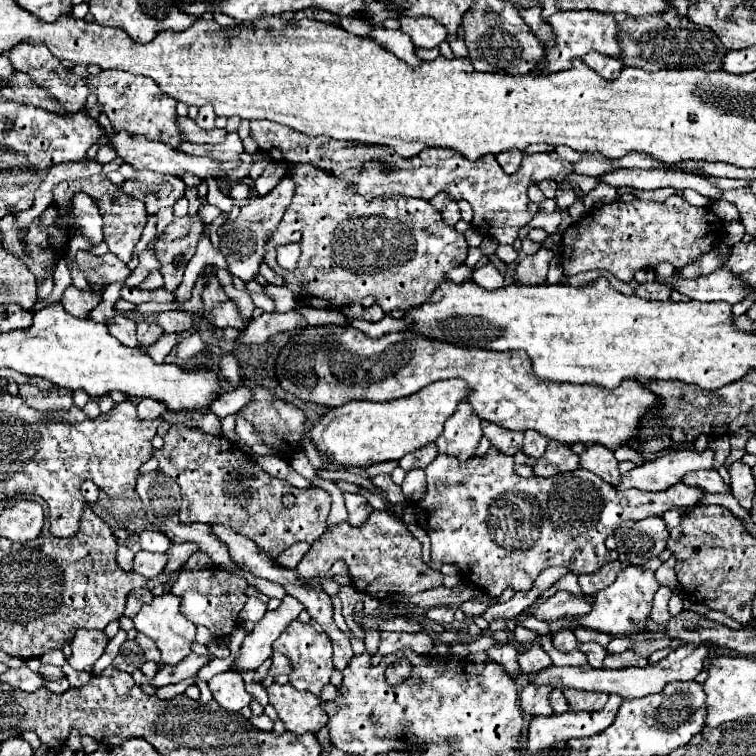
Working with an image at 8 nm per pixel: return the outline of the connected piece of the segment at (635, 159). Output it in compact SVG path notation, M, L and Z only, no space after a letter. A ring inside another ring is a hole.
M627 154L625 158L621 158L621 160L613 160L617 166L621 166L621 168L655 168L655 164L659 164L657 160L653 160L653 158L649 158L649 156L643 156L643 154Z

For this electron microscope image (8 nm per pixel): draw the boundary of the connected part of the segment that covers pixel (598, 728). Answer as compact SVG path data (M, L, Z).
M611 694L609 702L597 712L563 712L553 716L535 716L529 726L529 754L543 754L545 750L565 744L571 738L587 738L607 730L623 698Z

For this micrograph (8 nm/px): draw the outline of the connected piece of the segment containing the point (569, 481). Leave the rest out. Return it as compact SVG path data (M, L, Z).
M493 446L485 456L471 456L467 462L439 454L427 468L427 496L413 504L417 524L423 526L431 538L431 560L439 564L455 564L465 582L499 596L505 588L531 590L535 578L551 566L565 566L573 574L593 574L603 564L617 560L615 550L607 550L605 536L627 520L643 520L647 516L661 516L671 508L697 506L703 490L683 486L681 482L663 492L615 490L599 476L587 470L573 470L551 478L521 478L513 472L513 456L499 454Z

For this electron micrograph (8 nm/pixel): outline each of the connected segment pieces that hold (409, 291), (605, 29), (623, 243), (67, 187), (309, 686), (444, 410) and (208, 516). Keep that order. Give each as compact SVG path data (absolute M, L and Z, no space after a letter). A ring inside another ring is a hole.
M307 164L291 166L289 172L295 178L297 190L295 198L285 210L285 216L273 234L269 242L269 250L265 256L265 262L269 268L273 268L277 274L281 274L287 280L287 288L299 288L301 296L321 300L327 306L341 308L349 302L361 302L365 296L375 296L377 304L389 314L397 308L415 308L427 302L427 298L435 292L435 286L443 280L445 272L461 266L467 258L467 242L465 236L459 234L453 226L445 226L447 236L441 236L443 222L439 212L433 214L433 206L427 200L421 198L403 198L393 196L389 200L373 198L365 200L353 192L353 188L339 180L330 173L321 172L317 168L311 168ZM331 182L339 182L339 194L331 190ZM297 242L301 246L299 266L295 270L283 270L277 264L277 246L281 244L293 244Z
M563 12L555 14L547 20L547 24L553 30L555 44L545 50L547 62L543 62L543 74L567 70L571 66L573 58L583 58L587 52L595 50L605 56L621 56L621 46L617 42L617 24L613 22L613 14L601 14L601 12Z
M675 194L665 202L615 200L591 208L581 220L567 228L561 240L561 262L565 276L575 276L587 270L609 270L619 280L631 282L637 270L651 270L665 260L675 268L699 262L723 236L725 224L721 224L709 208L691 206L683 196Z
M105 173L73 180L73 182L61 182L55 188L55 206L59 206L59 210L67 210L75 194L91 194L91 198L99 202L99 208L103 210L103 240L107 242L109 252L113 252L121 262L129 262L135 252L135 244L139 242L143 228L147 224L147 212L145 212L143 202L139 202L137 198L131 198L131 194L123 192L123 188L109 182Z
M295 620L289 626L289 632L283 632L275 640L273 649L289 658L291 668L293 668L293 672L289 674L289 682L297 690L307 690L307 692L311 692L315 696L321 694L321 688L329 682L331 672L335 670L335 666L333 666L333 648L331 648L331 640L327 638L327 634L317 632L311 624Z
M455 378L429 384L395 402L347 402L321 414L309 428L309 438L315 448L337 466L369 468L385 460L401 460L405 454L437 440L447 418L455 412L457 404L467 398L467 390L467 382Z
M171 424L169 432L165 434L165 446L155 452L155 458L159 460L159 470L163 474L175 478L177 484L181 486L183 504L181 504L179 518L185 524L193 524L193 522L223 524L223 526L235 530L237 534L251 538L265 554L269 554L273 558L277 558L277 554L281 554L285 548L289 548L295 542L309 542L309 544L315 542L315 538L319 538L319 534L323 534L323 530L327 526L325 520L329 514L331 496L323 488L299 490L299 488L291 486L289 482L267 474L251 456L247 456L241 450L241 446L237 442L231 442L223 436L211 436L201 430L187 428L183 424ZM285 494L295 496L295 504L291 508L287 508L281 502L281 498Z

